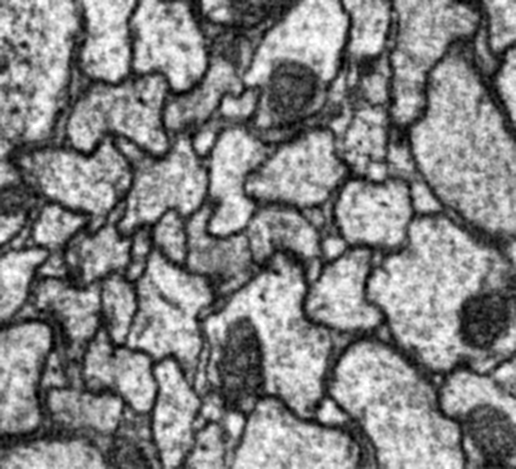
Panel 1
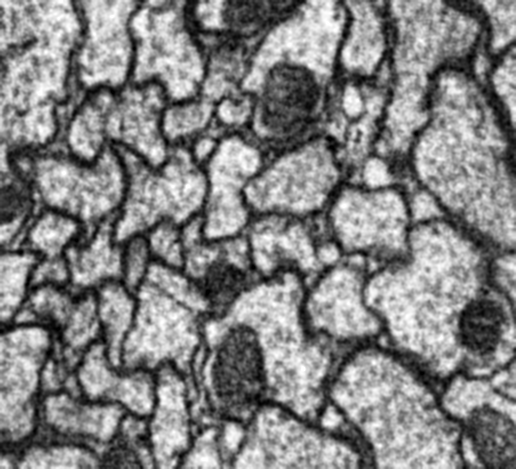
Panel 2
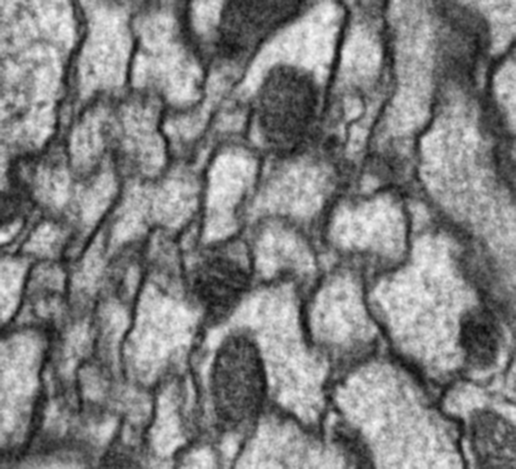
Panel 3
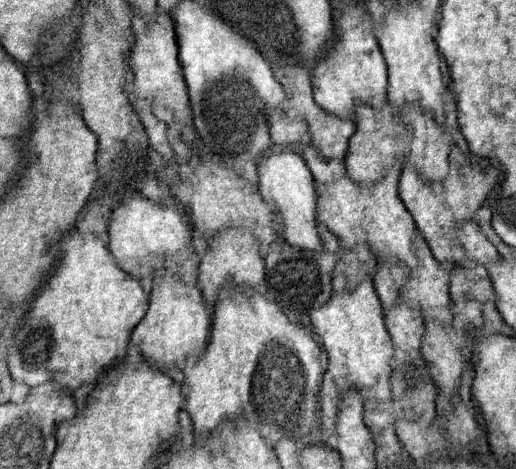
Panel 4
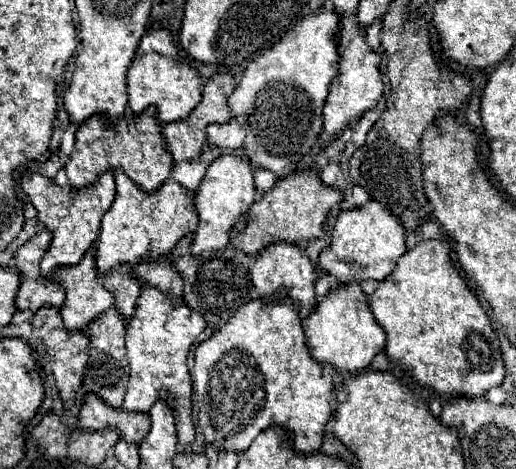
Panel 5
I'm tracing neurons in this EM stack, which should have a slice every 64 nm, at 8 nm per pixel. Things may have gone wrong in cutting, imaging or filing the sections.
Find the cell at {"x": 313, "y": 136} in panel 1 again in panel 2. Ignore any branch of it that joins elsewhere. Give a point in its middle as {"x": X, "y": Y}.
{"x": 299, "y": 182}

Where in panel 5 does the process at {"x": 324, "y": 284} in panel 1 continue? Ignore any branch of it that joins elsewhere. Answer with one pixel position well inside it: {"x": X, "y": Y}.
{"x": 342, "y": 331}

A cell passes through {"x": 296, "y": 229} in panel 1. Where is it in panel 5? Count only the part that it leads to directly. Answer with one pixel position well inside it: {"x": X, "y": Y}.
{"x": 284, "y": 270}

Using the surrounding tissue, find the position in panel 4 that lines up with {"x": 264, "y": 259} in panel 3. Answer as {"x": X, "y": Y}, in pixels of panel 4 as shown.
{"x": 251, "y": 259}

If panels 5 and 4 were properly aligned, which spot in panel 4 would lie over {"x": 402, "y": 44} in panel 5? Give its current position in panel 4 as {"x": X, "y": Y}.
{"x": 113, "y": 44}

